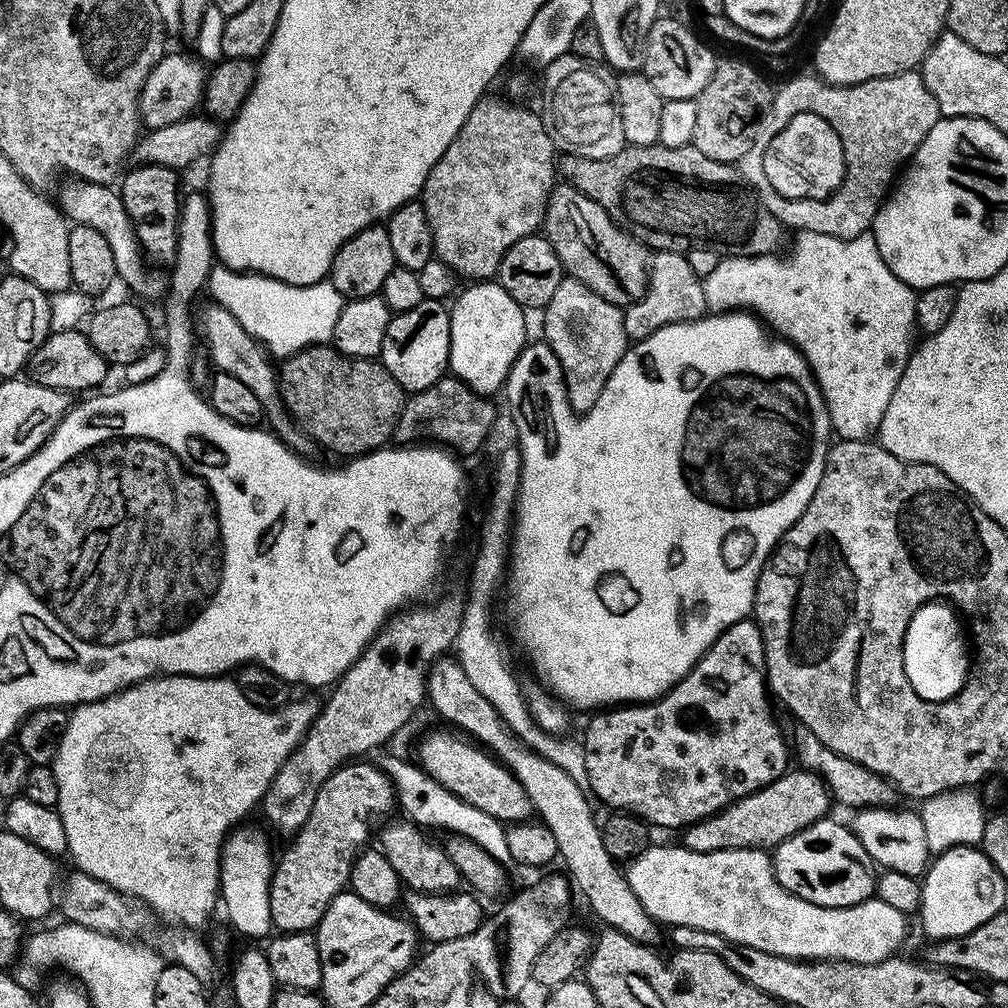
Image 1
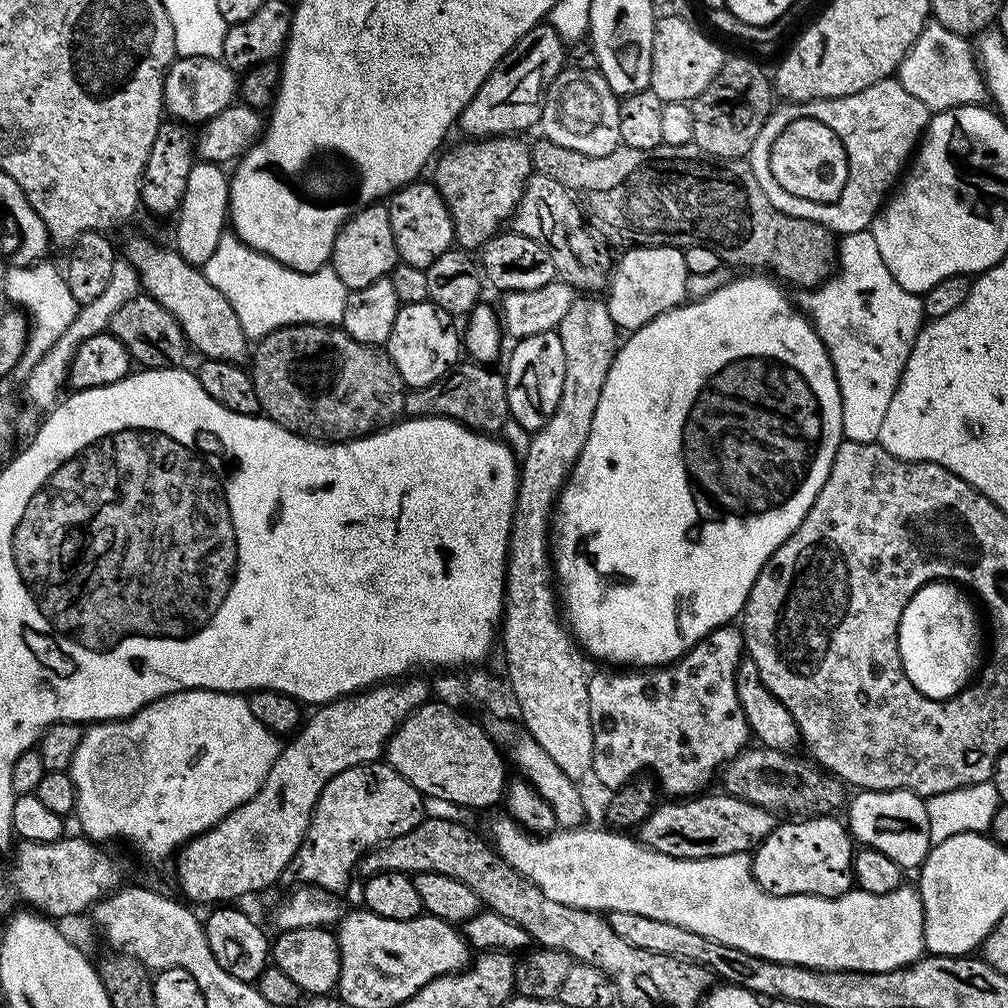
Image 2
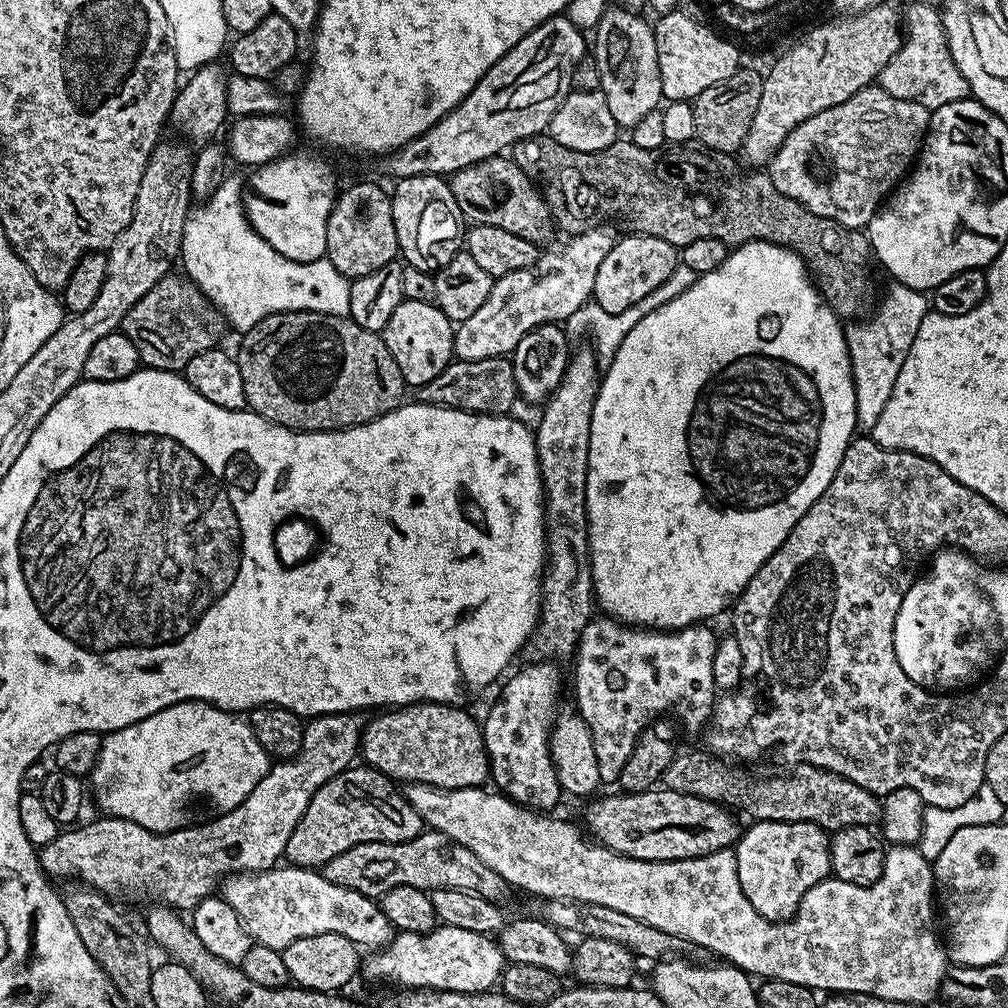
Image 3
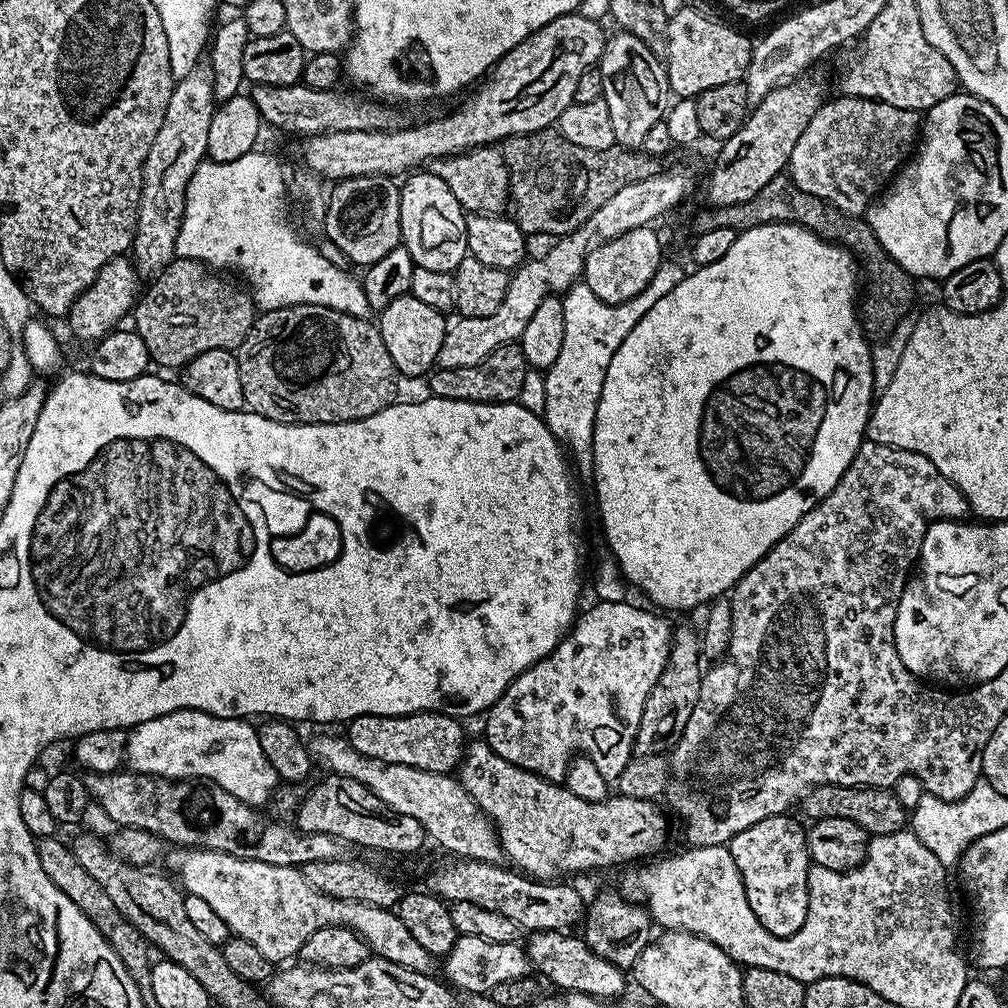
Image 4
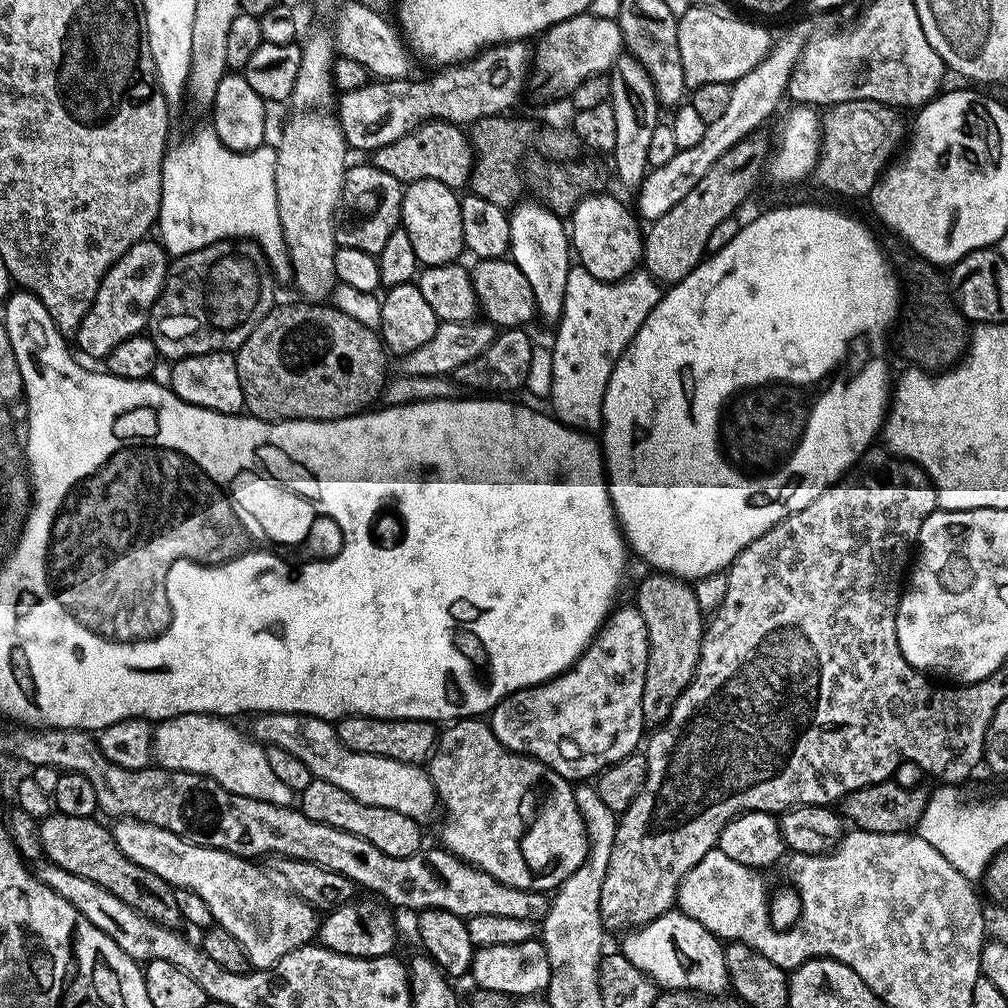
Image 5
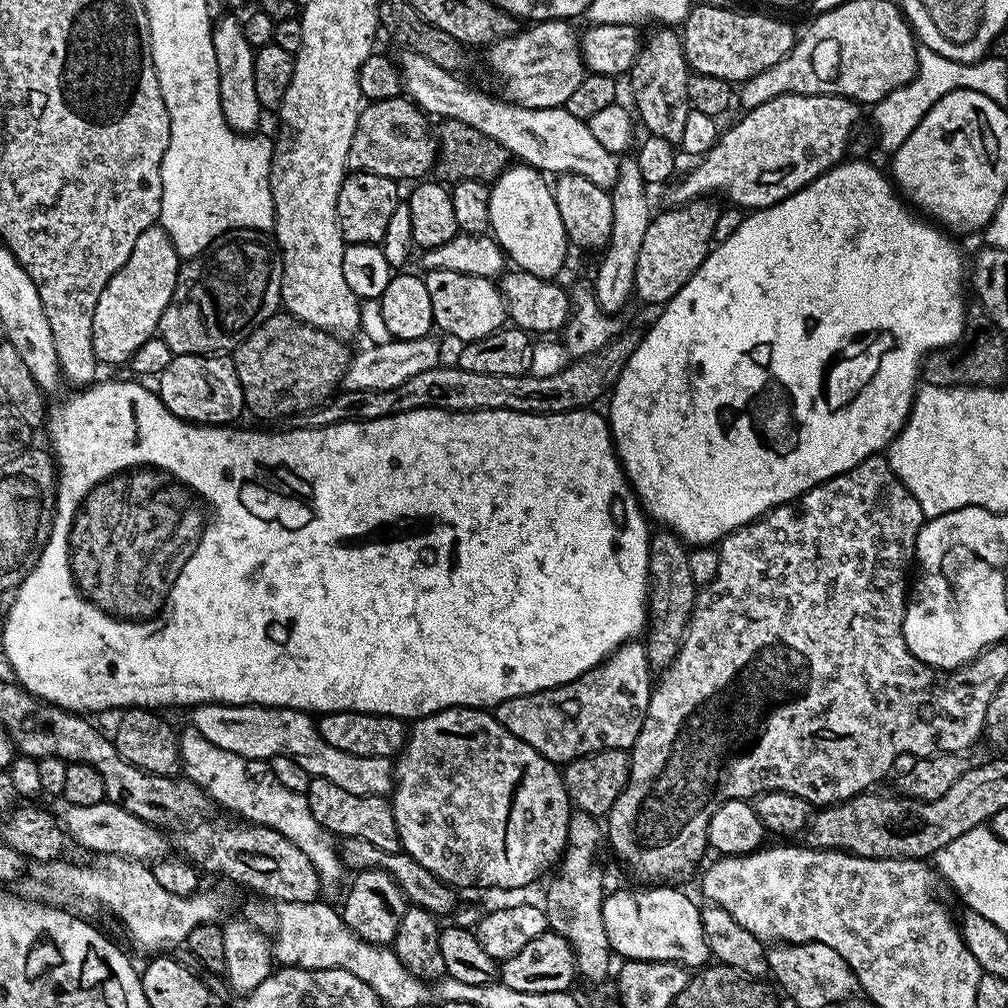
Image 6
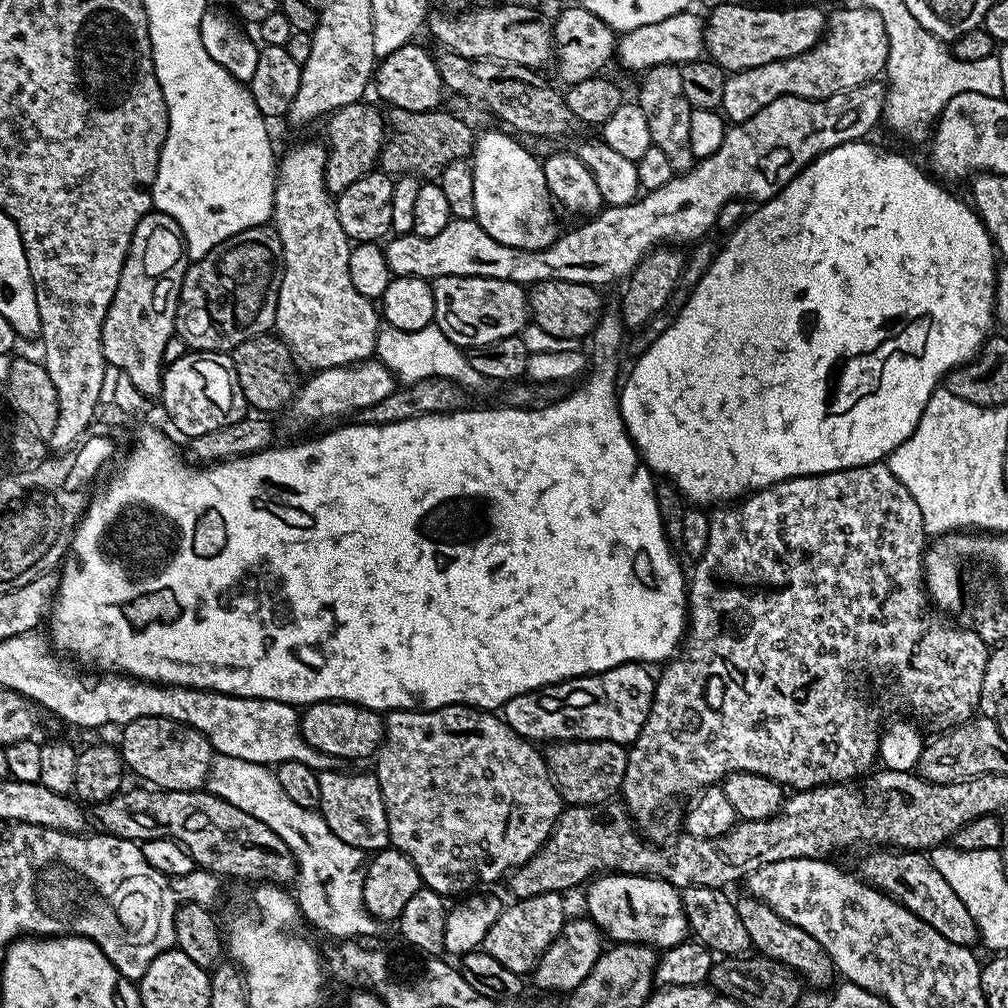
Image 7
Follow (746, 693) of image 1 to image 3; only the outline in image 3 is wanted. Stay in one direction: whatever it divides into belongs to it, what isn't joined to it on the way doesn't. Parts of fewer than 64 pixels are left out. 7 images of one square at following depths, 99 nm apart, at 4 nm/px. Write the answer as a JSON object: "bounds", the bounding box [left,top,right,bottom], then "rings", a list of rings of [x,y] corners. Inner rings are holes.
{"bounds":[572,618,718,781],"rings":[[[593,618],[588,621],[574,653],[576,665],[572,668],[572,688],[576,691],[579,715],[584,717],[594,738],[603,781],[617,781],[643,729],[657,714],[667,713],[667,708],[680,704],[680,716],[688,728],[703,729],[709,723],[718,699],[714,682],[714,650],[718,636],[708,627],[707,623],[701,622],[679,630],[649,630],[621,624],[611,618]]]}

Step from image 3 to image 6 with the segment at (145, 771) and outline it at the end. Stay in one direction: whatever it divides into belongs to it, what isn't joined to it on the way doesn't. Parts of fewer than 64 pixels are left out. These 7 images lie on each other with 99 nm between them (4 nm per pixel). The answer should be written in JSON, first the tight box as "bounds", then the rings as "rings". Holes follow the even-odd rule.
{"bounds":[179,726,346,885],"rings":[[[191,726],[185,728],[185,732],[179,733],[180,763],[183,775],[193,780],[206,795],[211,797],[215,805],[222,804],[234,812],[241,812],[244,815],[241,817],[245,821],[259,824],[265,828],[273,828],[286,838],[290,838],[290,842],[294,842],[298,846],[298,850],[302,850],[302,854],[306,854],[306,858],[310,858],[310,862],[314,862],[316,873],[319,874],[325,885],[336,884],[343,878],[344,872],[346,873],[346,865],[340,859],[337,845],[320,827],[314,814],[310,814],[308,797],[305,793],[286,790],[286,786],[282,786],[282,782],[278,782],[278,778],[274,778],[274,770],[269,761],[251,760],[250,758],[241,758],[238,754],[230,754],[230,750],[222,750],[222,746],[214,746],[214,742],[210,742],[198,729]]]}

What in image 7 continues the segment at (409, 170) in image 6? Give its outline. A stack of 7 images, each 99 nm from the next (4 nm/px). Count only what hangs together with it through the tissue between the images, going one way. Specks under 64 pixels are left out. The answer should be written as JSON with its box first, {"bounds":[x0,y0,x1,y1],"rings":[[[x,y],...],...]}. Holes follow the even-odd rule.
{"bounds":[324,102,386,194],"rings":[[[361,102],[339,108],[327,117],[328,165],[324,167],[324,177],[328,183],[328,191],[333,194],[346,190],[346,186],[354,186],[358,178],[377,167],[380,150],[386,139],[386,120],[382,112],[368,103]]]}

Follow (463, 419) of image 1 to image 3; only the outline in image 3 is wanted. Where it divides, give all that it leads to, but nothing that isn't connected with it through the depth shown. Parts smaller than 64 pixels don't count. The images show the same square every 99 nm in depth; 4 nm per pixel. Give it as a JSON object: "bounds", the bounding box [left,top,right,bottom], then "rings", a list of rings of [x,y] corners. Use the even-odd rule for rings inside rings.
{"bounds":[415,356,518,416],"rings":[[[495,356],[485,360],[453,359],[451,364],[422,387],[415,389],[415,399],[421,404],[441,404],[444,408],[457,408],[463,412],[477,412],[483,416],[506,416],[518,393],[514,382],[514,366],[508,356]]]}

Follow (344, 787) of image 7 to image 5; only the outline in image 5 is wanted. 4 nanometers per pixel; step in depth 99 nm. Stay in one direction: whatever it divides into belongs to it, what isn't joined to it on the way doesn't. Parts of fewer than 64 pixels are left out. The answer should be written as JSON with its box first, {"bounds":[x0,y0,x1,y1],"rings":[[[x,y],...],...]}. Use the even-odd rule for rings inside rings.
{"bounds":[298,778,421,858],"rings":[[[314,778],[310,786],[306,786],[306,790],[299,793],[298,807],[306,814],[306,818],[319,824],[334,826],[338,830],[346,830],[346,834],[366,838],[366,842],[374,842],[378,850],[394,858],[406,858],[421,851],[421,825],[417,821],[410,819],[406,814],[398,814],[398,810],[386,810],[382,806],[366,806],[366,802],[358,802],[358,798],[346,794],[346,790],[338,790],[338,786],[330,786],[330,782],[325,780]]]}

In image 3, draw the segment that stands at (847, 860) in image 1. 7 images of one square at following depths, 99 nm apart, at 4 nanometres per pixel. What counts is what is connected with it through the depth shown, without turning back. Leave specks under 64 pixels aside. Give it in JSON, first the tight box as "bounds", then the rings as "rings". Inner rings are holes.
{"bounds":[734,820,832,922],"rings":[[[758,820],[741,831],[739,840],[734,845],[736,865],[738,866],[738,882],[742,886],[742,894],[762,914],[762,918],[773,922],[783,922],[796,915],[796,908],[806,890],[813,888],[818,882],[829,879],[832,866],[830,864],[830,836],[825,829],[810,822],[774,822]]]}

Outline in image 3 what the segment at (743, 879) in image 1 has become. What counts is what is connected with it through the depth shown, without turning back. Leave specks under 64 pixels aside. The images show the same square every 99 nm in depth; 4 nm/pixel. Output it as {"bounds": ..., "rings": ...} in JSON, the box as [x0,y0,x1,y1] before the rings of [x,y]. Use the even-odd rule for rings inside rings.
{"bounds":[406,784,950,1006],"rings":[[[408,784],[406,795],[410,806],[414,806],[414,810],[418,810],[418,814],[424,817],[425,825],[431,831],[446,834],[462,846],[466,846],[466,850],[474,850],[474,854],[478,854],[478,858],[482,858],[482,862],[486,862],[486,866],[490,866],[490,870],[494,870],[494,874],[502,877],[513,889],[521,888],[522,891],[529,892],[532,896],[540,896],[539,898],[544,900],[577,900],[578,902],[594,902],[598,906],[610,906],[610,910],[630,914],[630,918],[638,918],[638,922],[646,922],[646,926],[655,926],[657,930],[666,930],[666,934],[682,938],[689,945],[697,944],[698,947],[713,952],[716,955],[713,957],[732,964],[756,978],[794,982],[798,986],[806,986],[813,990],[819,990],[821,993],[824,991],[824,994],[861,992],[867,996],[876,996],[880,1000],[897,1000],[912,1006],[930,1003],[941,991],[944,977],[950,968],[950,961],[941,937],[939,940],[935,930],[932,929],[932,904],[934,908],[932,864],[920,853],[919,847],[889,847],[884,853],[882,878],[878,878],[878,882],[874,882],[870,886],[854,886],[850,882],[842,882],[835,878],[818,882],[813,888],[806,890],[806,894],[800,899],[800,904],[796,908],[796,915],[792,919],[773,922],[762,918],[762,914],[758,914],[758,910],[754,910],[754,906],[750,906],[746,894],[742,894],[742,886],[738,882],[736,854],[732,848],[723,848],[714,854],[706,854],[689,860],[671,860],[670,862],[635,860],[593,842],[583,831],[580,833],[574,825],[567,824],[564,820],[551,820],[553,818],[551,815],[541,814],[531,808],[524,808],[521,804],[515,804],[513,800],[509,800],[499,791],[487,792],[486,789],[487,787],[484,786],[478,788],[434,788],[431,784]]]}

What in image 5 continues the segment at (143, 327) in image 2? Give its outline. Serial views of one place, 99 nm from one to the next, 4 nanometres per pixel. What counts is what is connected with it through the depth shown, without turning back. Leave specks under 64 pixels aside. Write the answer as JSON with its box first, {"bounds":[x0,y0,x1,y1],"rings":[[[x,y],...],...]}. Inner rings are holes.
{"bounds":[147,240,278,362],"rings":[[[219,240],[202,250],[183,253],[168,265],[164,288],[148,319],[147,335],[152,337],[157,353],[163,359],[165,356],[168,362],[207,352],[232,352],[250,338],[254,326],[258,326],[277,303],[276,283],[278,280],[271,264],[254,240]]]}

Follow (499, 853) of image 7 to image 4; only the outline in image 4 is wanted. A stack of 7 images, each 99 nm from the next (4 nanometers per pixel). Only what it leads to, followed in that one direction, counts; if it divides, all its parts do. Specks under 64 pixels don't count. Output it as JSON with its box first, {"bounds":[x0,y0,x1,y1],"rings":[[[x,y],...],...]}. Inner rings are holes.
{"bounds":[458,738,668,882],"rings":[[[477,738],[465,747],[458,779],[470,798],[476,800],[476,805],[492,821],[503,855],[509,856],[519,871],[538,880],[552,882],[563,877],[560,876],[563,872],[588,872],[591,868],[608,868],[611,864],[624,864],[642,856],[655,857],[655,852],[668,840],[668,820],[664,817],[665,809],[660,809],[659,803],[619,794],[609,795],[602,802],[586,802],[565,788],[563,783],[547,780],[506,762],[506,758],[498,758],[483,738]]]}

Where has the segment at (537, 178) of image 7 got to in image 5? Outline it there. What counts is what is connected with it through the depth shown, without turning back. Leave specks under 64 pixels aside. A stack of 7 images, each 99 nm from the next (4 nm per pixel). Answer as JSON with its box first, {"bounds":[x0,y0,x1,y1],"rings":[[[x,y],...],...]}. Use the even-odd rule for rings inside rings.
{"bounds":[509,200,572,310],"rings":[[[537,200],[526,201],[519,201],[509,213],[509,257],[526,275],[538,310],[544,308],[544,300],[548,299],[554,300],[555,305],[561,307],[564,304],[566,278],[572,267],[570,238],[561,217]]]}

